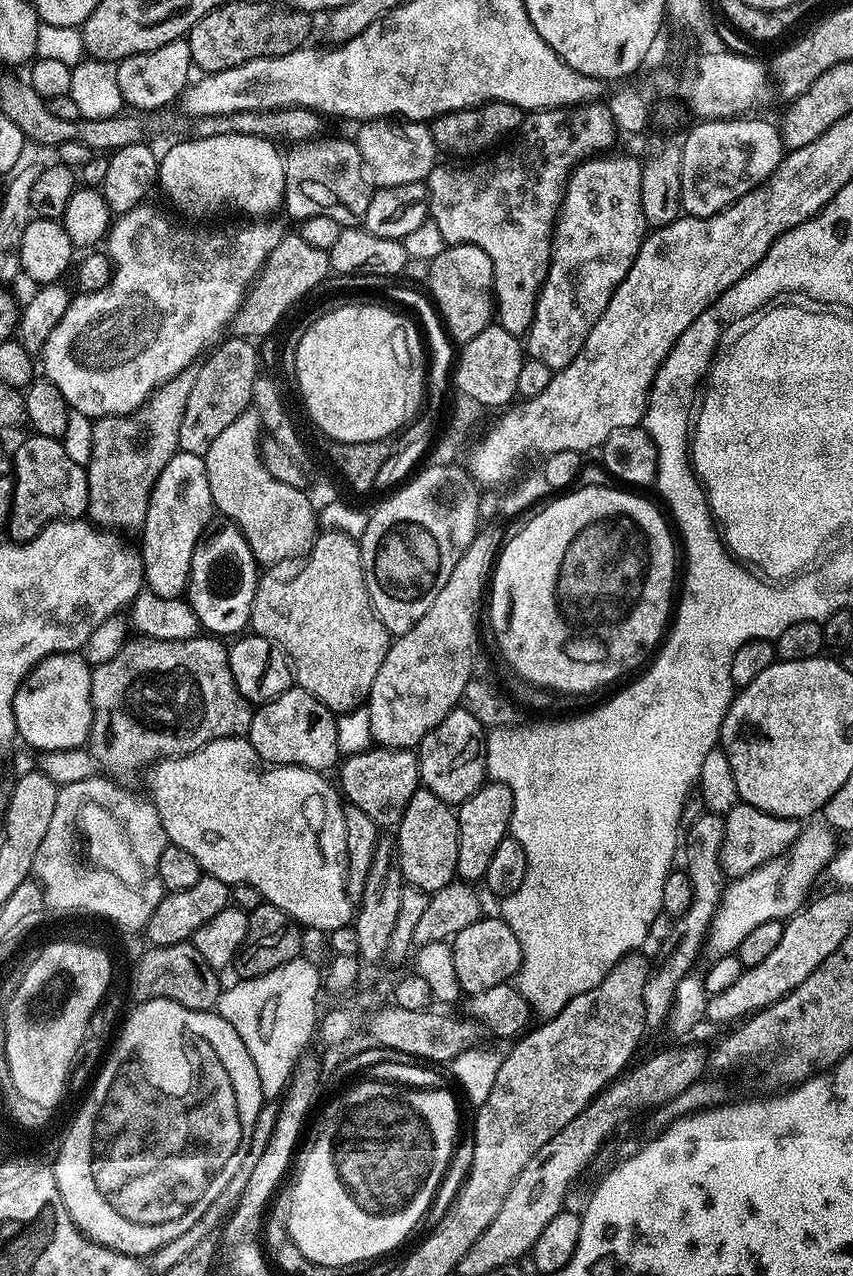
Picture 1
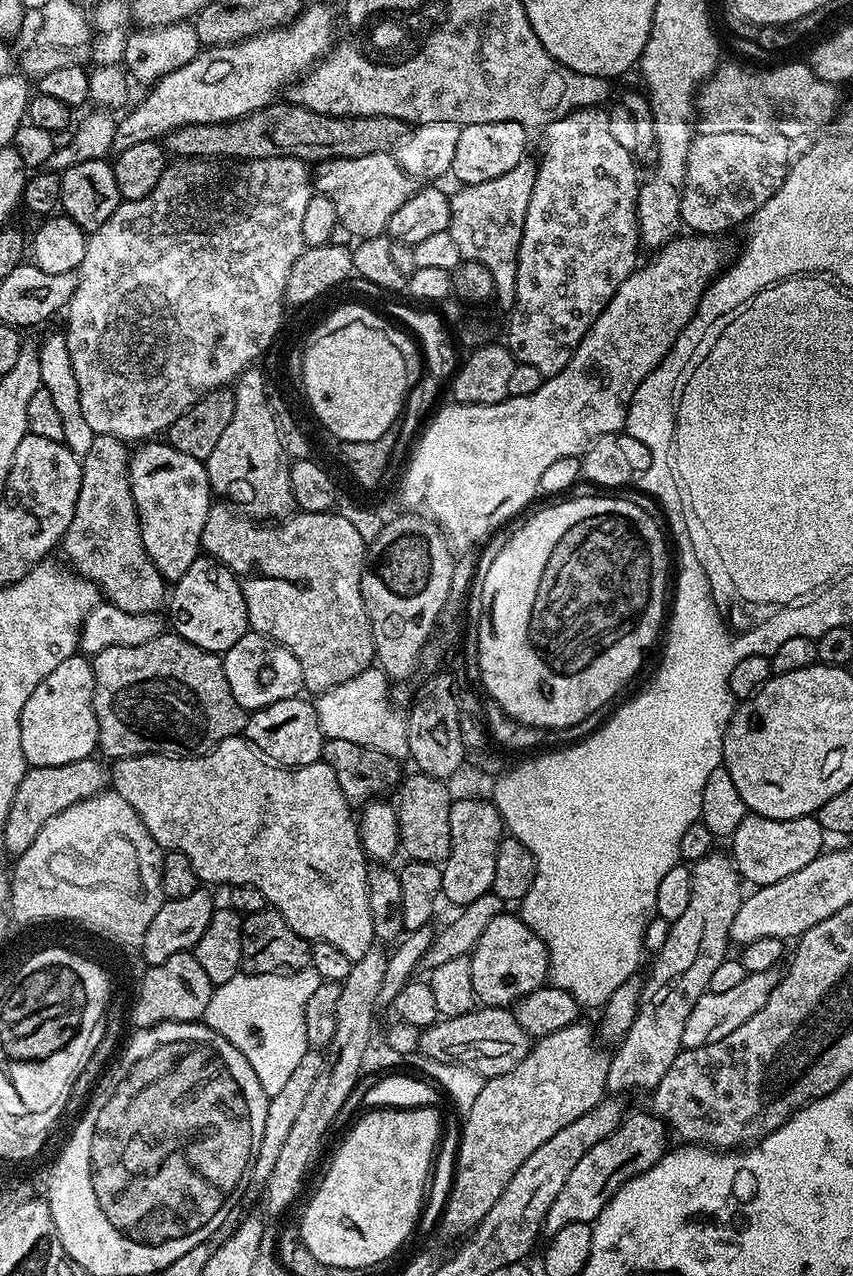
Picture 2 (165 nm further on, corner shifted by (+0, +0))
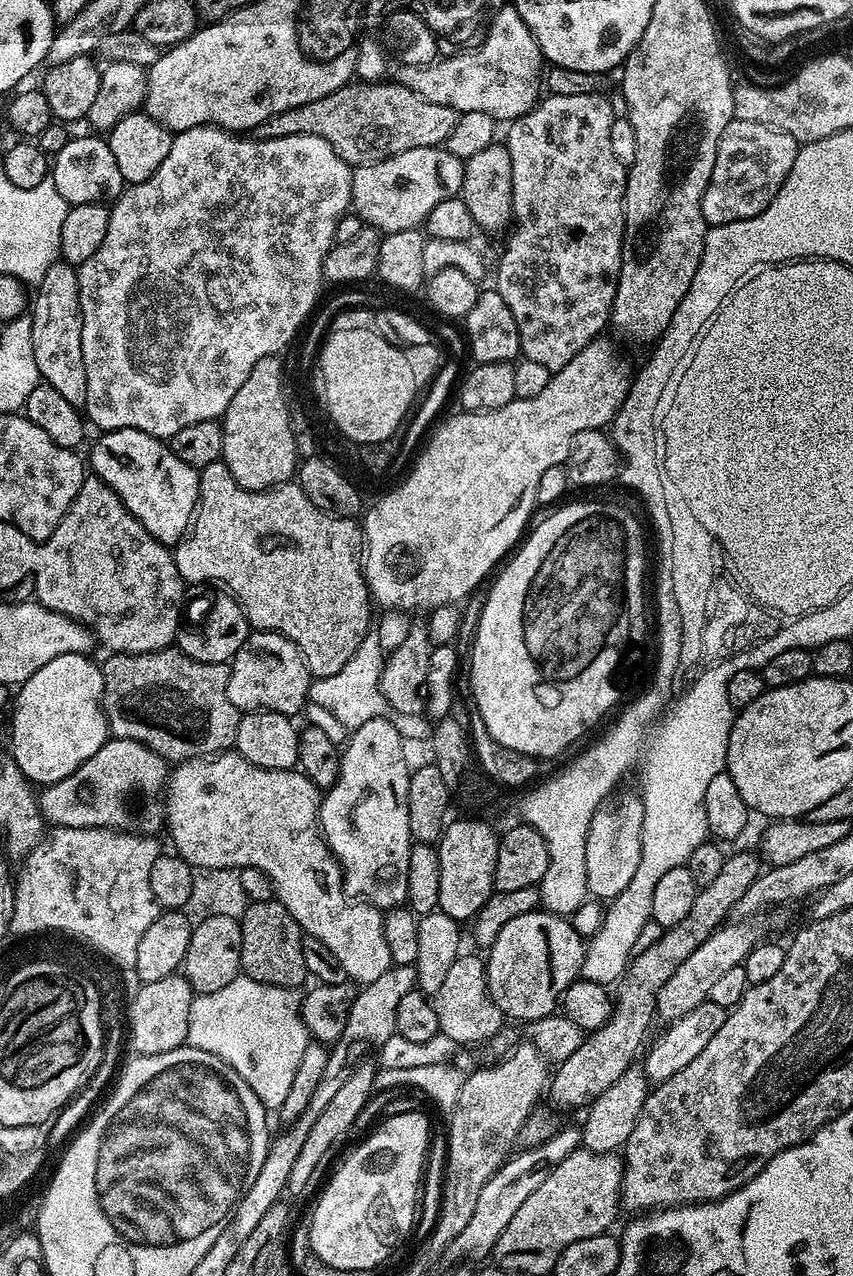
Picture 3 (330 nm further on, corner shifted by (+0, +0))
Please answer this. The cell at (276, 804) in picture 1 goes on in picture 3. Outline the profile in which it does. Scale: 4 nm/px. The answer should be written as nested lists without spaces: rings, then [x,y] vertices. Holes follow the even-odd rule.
[[[229,750],[199,760],[185,760],[177,763],[175,767],[171,769],[164,802],[166,833],[168,832],[169,838],[172,839],[173,846],[176,847],[173,848],[175,855],[182,857],[187,864],[192,865],[193,869],[235,868],[241,870],[253,867],[254,870],[260,870],[272,884],[275,899],[279,900],[282,906],[286,906],[286,910],[290,910],[294,922],[298,922],[300,931],[303,932],[305,936],[318,938],[318,942],[322,942],[322,946],[328,947],[330,949],[330,954],[334,954],[334,958],[338,958],[338,962],[342,966],[345,977],[347,977],[349,981],[357,980],[357,982],[352,982],[363,986],[374,982],[381,974],[386,974],[386,970],[390,970],[393,965],[392,959],[390,958],[390,949],[386,947],[386,938],[382,934],[384,918],[381,909],[373,908],[371,904],[353,898],[346,891],[344,887],[344,874],[340,871],[340,863],[336,861],[336,857],[333,856],[332,851],[328,848],[324,837],[320,835],[321,799],[321,789],[316,788],[314,782],[310,782],[310,778],[306,778],[303,772],[286,768],[282,770],[259,768],[250,762],[246,762],[246,758],[242,758],[239,752]]]

